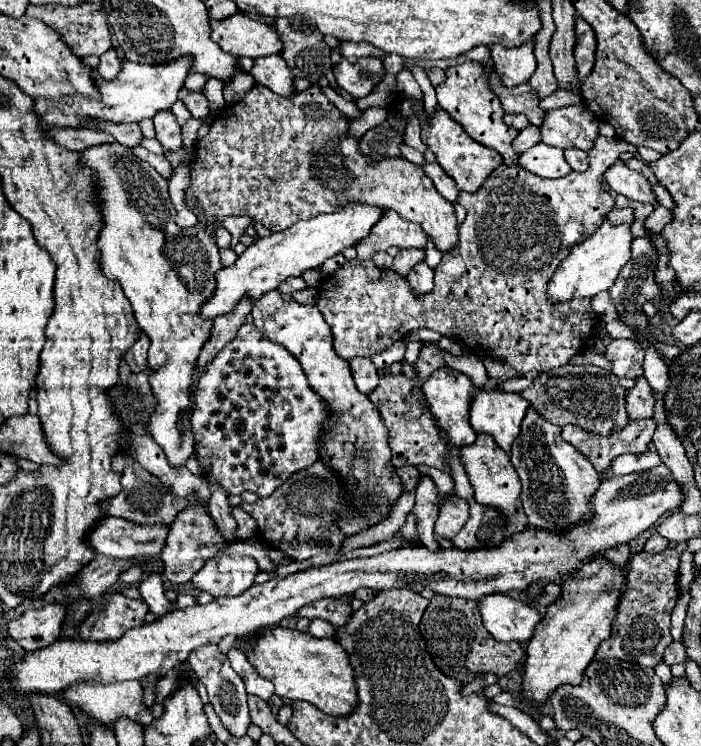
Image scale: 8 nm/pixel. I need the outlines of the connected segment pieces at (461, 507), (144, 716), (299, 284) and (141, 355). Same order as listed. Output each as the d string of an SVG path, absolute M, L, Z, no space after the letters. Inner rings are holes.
M454 496L450 502L446 502L440 508L440 514L438 514L438 520L434 526L434 536L452 540L460 532L460 528L464 526L466 520L468 520L468 504L466 504L466 500Z
M128 680L128 682L118 682L118 684L78 684L78 686L70 686L68 690L62 690L60 692L62 698L74 706L74 708L80 708L82 714L94 718L98 724L104 724L104 726L112 726L118 718L129 718L133 721L139 721L145 729L154 720L152 718L152 712L148 708L144 708L142 704L142 688L140 688L140 682L138 680Z
M300 276L300 278L288 278L288 280L284 280L284 282L278 286L278 290L284 292L284 294L292 294L292 292L298 292L298 290L304 290L304 288L308 288L308 284L304 282L302 276Z
M140 332L140 338L136 340L136 344L130 348L130 352L126 354L126 362L130 366L132 372L140 372L146 366L146 352L148 352L150 340L144 332Z

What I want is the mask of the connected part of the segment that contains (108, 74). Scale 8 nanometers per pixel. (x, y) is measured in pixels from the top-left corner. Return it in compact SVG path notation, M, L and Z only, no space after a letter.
M110 48L108 52L104 52L104 54L100 56L100 66L98 66L98 70L100 70L102 78L106 78L106 80L112 80L112 78L120 72L120 60L116 58L114 48Z

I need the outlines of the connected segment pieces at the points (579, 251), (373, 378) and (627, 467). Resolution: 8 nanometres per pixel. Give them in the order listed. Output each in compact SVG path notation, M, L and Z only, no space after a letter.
M610 222L602 224L590 238L576 244L570 250L570 256L560 264L560 268L556 270L556 274L552 276L552 280L548 284L550 300L564 302L564 300L572 300L572 298L592 298L592 296L608 290L614 284L622 266L632 256L632 250L630 250L632 240L634 240L634 236L630 232L630 224L620 224L620 226L612 226Z
M352 358L350 360L352 376L362 394L370 394L378 386L378 370L368 358Z
M646 450L642 454L624 454L612 462L612 468L604 474L604 478L634 474L634 472L646 472L646 470L660 466L660 464L662 464L660 456L652 450Z

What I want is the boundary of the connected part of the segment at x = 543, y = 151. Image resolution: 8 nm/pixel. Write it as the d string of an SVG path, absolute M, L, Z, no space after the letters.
M544 142L532 146L520 156L520 166L540 178L562 178L572 172L564 160L564 150L548 146Z

